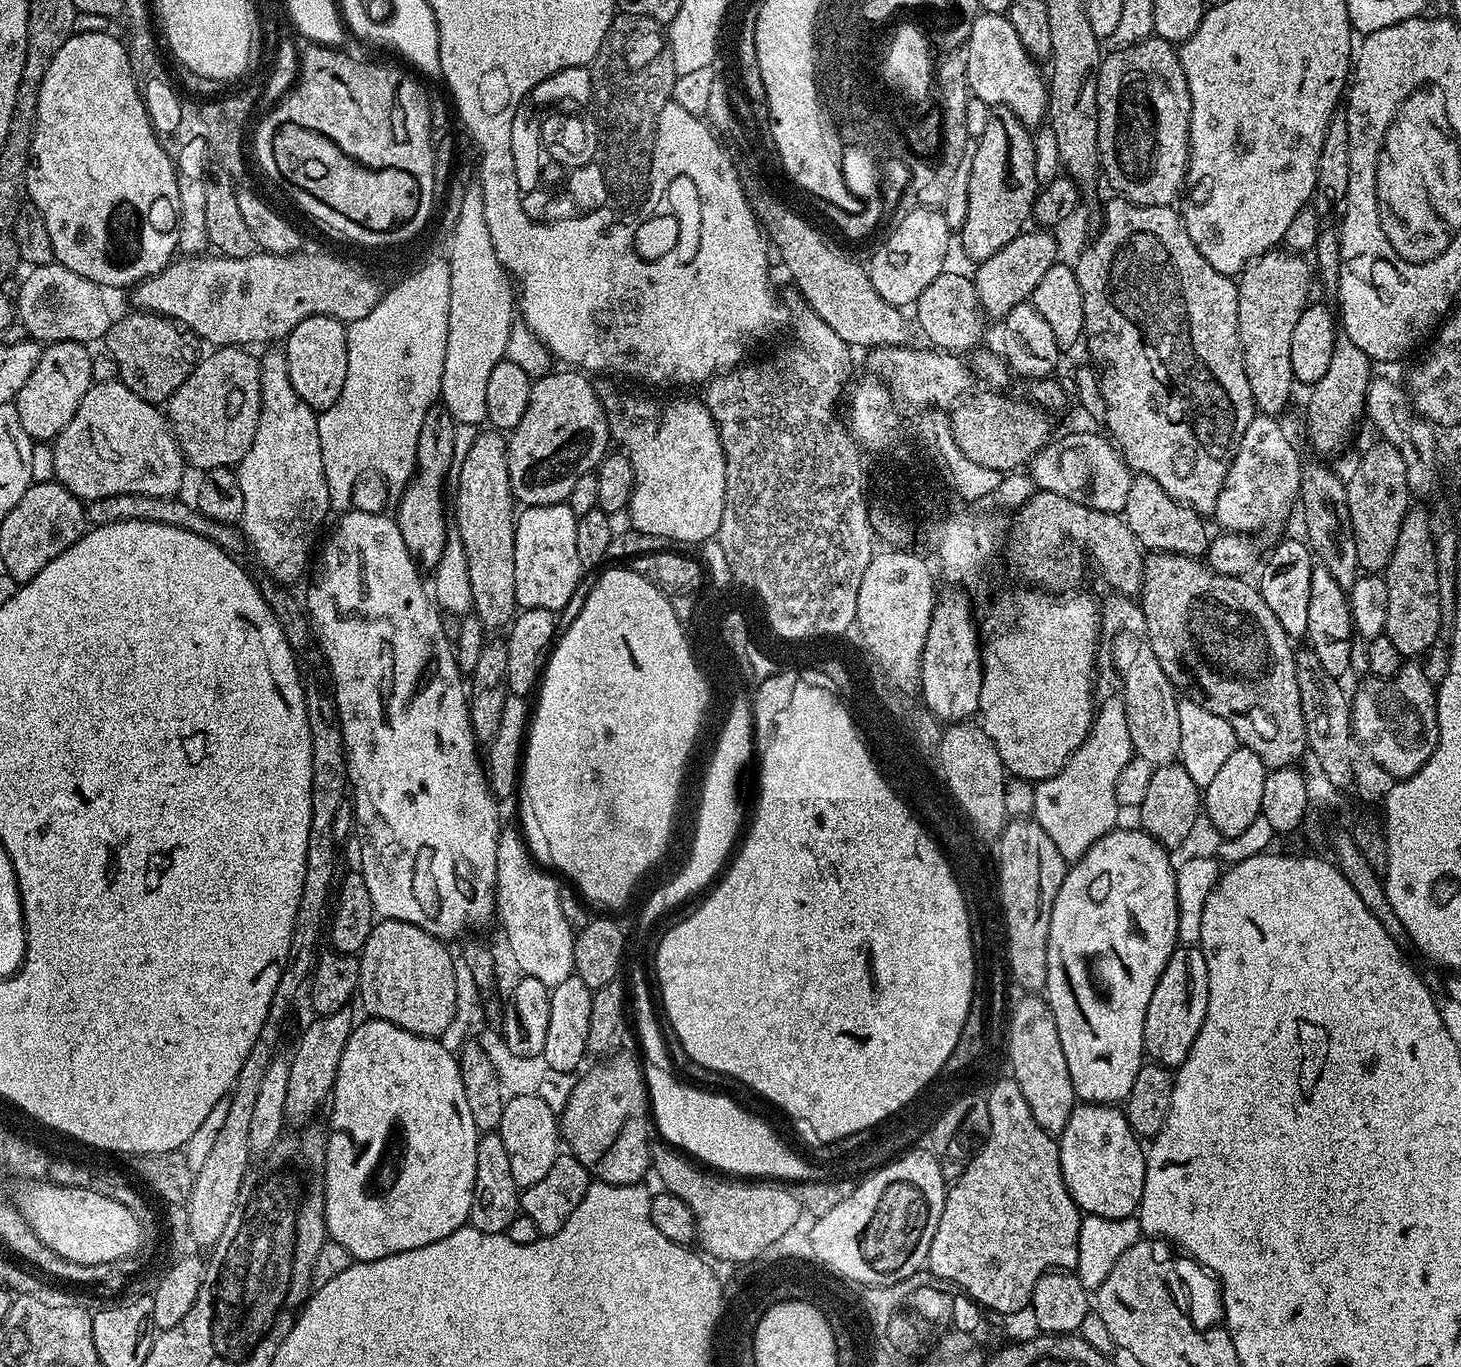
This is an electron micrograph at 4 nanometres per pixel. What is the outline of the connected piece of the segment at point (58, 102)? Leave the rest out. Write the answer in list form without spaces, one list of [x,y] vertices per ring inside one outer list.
[[[80,32],[68,37],[66,42],[62,42],[62,50],[58,50],[54,54],[54,58],[50,62],[50,66],[46,66],[46,74],[42,78],[42,86],[38,90],[39,102],[39,116],[36,120],[36,131],[32,133],[32,145],[30,155],[29,177],[32,180],[32,189],[36,195],[36,204],[40,207],[39,213],[42,214],[42,222],[46,222],[46,234],[50,234],[50,242],[52,243],[52,254],[55,263],[66,266],[66,270],[74,270],[74,274],[82,274],[82,278],[90,278],[90,282],[101,284],[106,290],[113,290],[112,288],[125,288],[131,289],[133,286],[142,283],[146,278],[150,278],[154,274],[162,271],[167,264],[172,263],[174,257],[178,252],[178,218],[180,217],[180,207],[178,206],[178,182],[176,181],[176,165],[173,157],[168,156],[169,150],[160,140],[156,137],[155,130],[152,129],[150,118],[147,116],[147,110],[144,108],[144,98],[141,89],[138,87],[136,80],[131,73],[130,62],[128,60],[128,50],[123,39],[115,40],[108,32]]]

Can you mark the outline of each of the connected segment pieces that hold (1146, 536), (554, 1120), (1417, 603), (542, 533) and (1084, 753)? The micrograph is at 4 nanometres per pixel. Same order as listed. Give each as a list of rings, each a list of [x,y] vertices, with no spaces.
[[[1143,474],[1137,475],[1130,486],[1123,510],[1124,521],[1137,541],[1145,544],[1145,549],[1157,552],[1178,552],[1182,556],[1203,557],[1210,543],[1205,517],[1195,512],[1188,504],[1180,504],[1158,482]]]
[[[540,1094],[529,1096],[512,1096],[502,1110],[498,1127],[502,1146],[510,1157],[510,1174],[514,1174],[517,1188],[523,1190],[534,1186],[554,1166],[554,1158],[562,1151],[562,1133],[557,1113],[540,1097]]]
[[[1413,507],[1408,517],[1402,522],[1398,534],[1398,546],[1394,546],[1394,554],[1388,567],[1382,575],[1386,582],[1386,626],[1384,635],[1390,638],[1394,646],[1404,658],[1420,658],[1424,651],[1436,640],[1436,635],[1442,632],[1439,620],[1439,588],[1438,570],[1436,569],[1435,546],[1432,544],[1429,513]]]
[[[568,503],[533,504],[515,517],[514,594],[521,609],[541,608],[559,613],[572,600],[580,584],[576,521]]]
[[[1114,692],[1112,696],[1108,696],[1103,700],[1101,706],[1099,703],[1087,739],[1067,760],[1058,775],[1041,780],[1035,785],[1036,793],[1034,794],[1032,816],[1036,823],[1042,826],[1042,830],[1046,830],[1046,834],[1050,834],[1054,846],[1058,848],[1058,852],[1062,854],[1065,861],[1075,862],[1079,860],[1098,838],[1104,837],[1119,823],[1120,807],[1115,794],[1115,786],[1117,786],[1117,780],[1122,770],[1124,770],[1133,755],[1133,744],[1130,740],[1129,720],[1126,718],[1125,702],[1119,693]]]

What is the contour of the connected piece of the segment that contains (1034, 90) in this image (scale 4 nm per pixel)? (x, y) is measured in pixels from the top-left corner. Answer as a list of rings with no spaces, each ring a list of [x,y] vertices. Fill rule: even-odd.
[[[981,11],[972,23],[966,41],[966,61],[968,87],[971,95],[990,106],[1001,104],[1014,114],[1023,124],[1036,126],[1040,119],[1048,116],[1048,85],[1045,73],[1040,73],[1041,65],[1022,46],[1014,26],[1010,26],[1007,15],[998,12]]]

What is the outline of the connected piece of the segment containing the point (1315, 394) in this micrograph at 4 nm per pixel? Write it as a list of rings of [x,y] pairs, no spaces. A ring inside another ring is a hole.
[[[1337,335],[1334,354],[1330,354],[1330,367],[1309,391],[1312,393],[1308,396],[1308,440],[1313,453],[1340,452],[1347,446],[1348,439],[1356,432],[1356,423],[1365,415],[1367,388],[1374,377],[1372,368],[1373,361],[1362,354],[1348,336]]]

